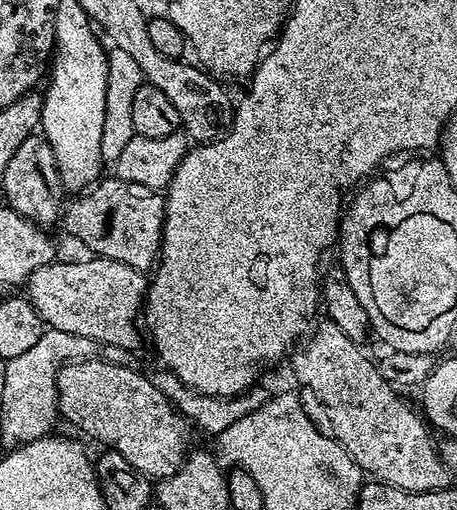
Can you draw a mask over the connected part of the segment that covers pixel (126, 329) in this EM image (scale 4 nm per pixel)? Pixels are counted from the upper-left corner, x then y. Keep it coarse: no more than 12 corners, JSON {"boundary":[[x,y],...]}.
{"boundary":[[87,258],[33,270],[47,328],[135,348],[149,280]]}

